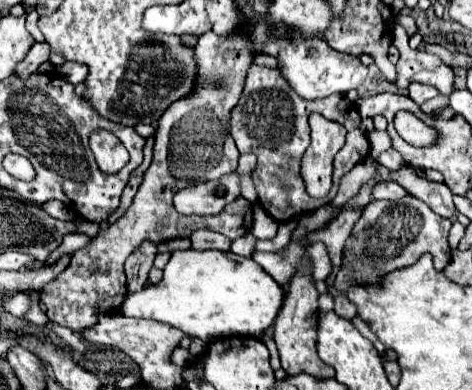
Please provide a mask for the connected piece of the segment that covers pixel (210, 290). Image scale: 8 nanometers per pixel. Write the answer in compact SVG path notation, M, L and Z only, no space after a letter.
M171 251L171 259L163 269L163 281L157 285L143 287L141 291L127 293L127 301L121 305L121 315L125 317L141 317L141 319L155 319L161 323L169 323L189 337L199 337L201 341L217 339L217 337L231 337L231 335L245 335L245 337L261 337L279 315L285 301L283 287L259 267L253 259L233 255L231 251Z

